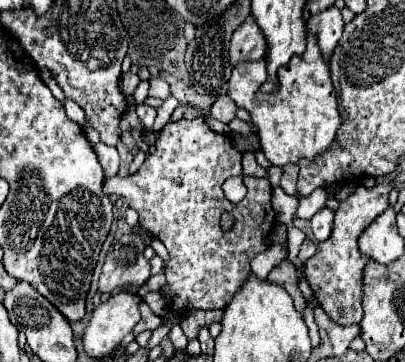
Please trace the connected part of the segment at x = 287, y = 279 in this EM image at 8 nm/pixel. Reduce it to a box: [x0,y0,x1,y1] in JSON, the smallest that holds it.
[268,260,306,314]

